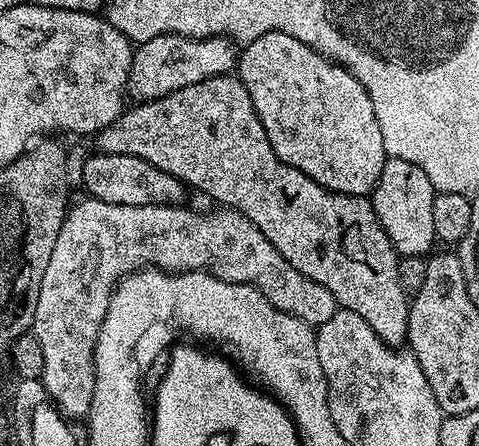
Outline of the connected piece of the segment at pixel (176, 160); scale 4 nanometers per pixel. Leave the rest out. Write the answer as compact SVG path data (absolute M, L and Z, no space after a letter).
M238 75L214 76L205 82L185 86L173 94L145 100L134 106L136 108L128 107L123 115L98 132L98 151L145 158L145 162L183 181L188 189L200 188L209 199L227 208L236 208L241 215L247 216L258 235L273 242L277 254L281 254L293 270L301 270L305 278L321 282L321 286L333 294L339 308L365 318L381 342L390 348L398 348L406 341L409 296L404 292L399 277L401 257L389 242L389 234L385 234L381 222L377 222L370 199L330 192L313 182L313 178L301 174L301 170L281 162L273 146L269 146L265 126L261 126L261 118L257 118L253 98L249 98L249 90L245 90Z

